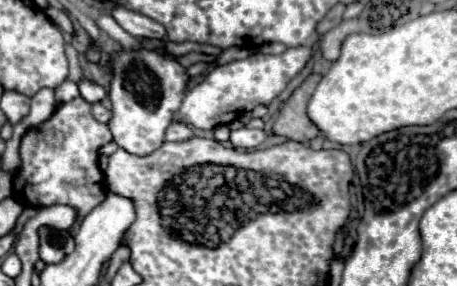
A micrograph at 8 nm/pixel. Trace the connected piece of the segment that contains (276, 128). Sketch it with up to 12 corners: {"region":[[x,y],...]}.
{"region":[[310,74],[284,102],[272,134],[310,142],[320,132],[306,104],[320,82]]}

